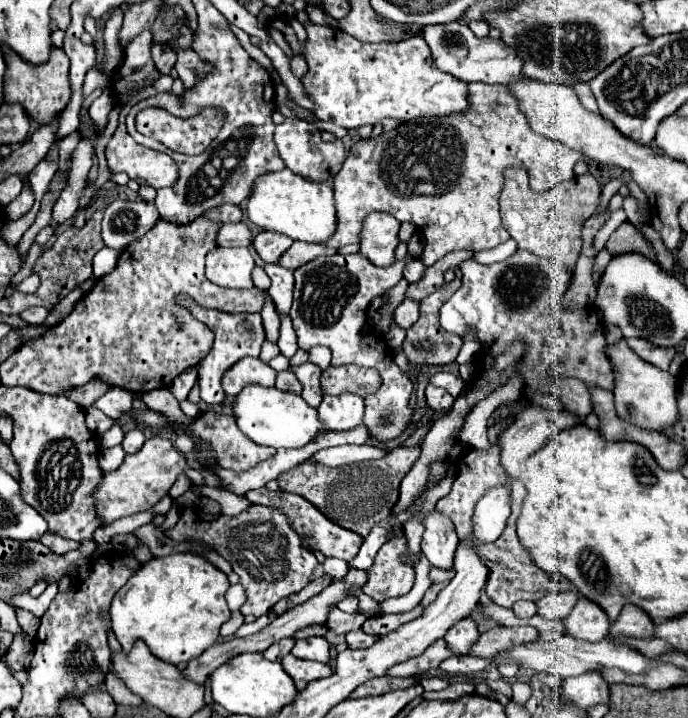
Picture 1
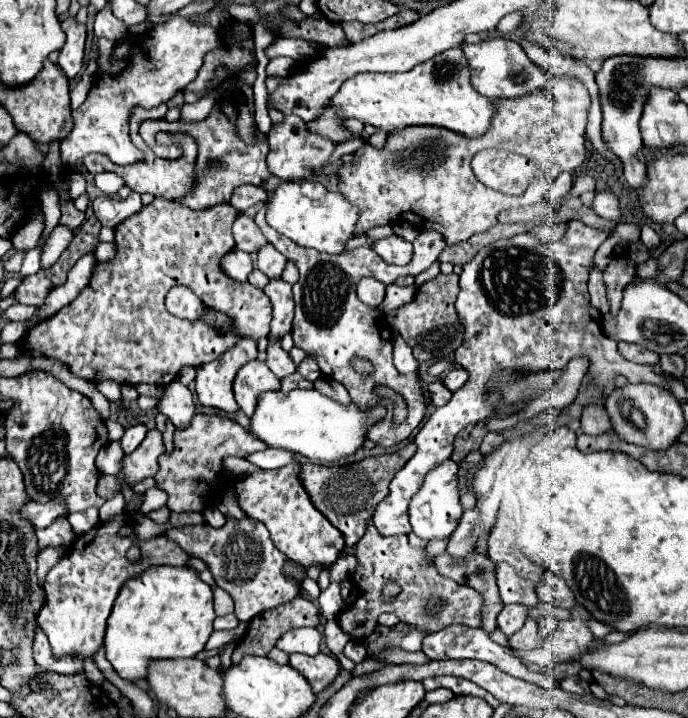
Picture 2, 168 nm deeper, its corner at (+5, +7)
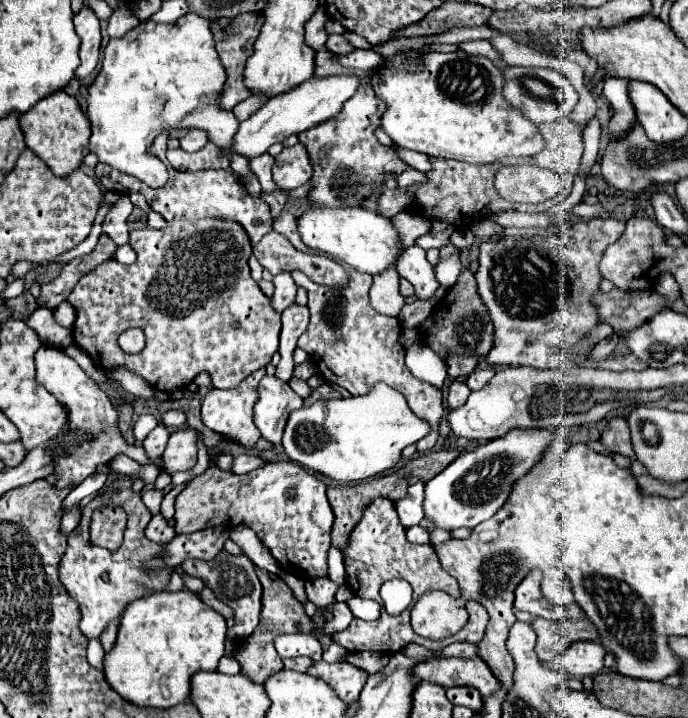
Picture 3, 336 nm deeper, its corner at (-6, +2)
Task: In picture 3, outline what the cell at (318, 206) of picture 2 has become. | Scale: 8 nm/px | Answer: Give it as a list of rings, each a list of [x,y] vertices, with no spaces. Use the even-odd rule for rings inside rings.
[[[310,205],[298,217],[298,233],[310,249],[322,251],[324,255],[328,255],[336,261],[348,263],[354,269],[372,273],[372,275],[378,275],[388,265],[394,265],[402,253],[398,249],[398,235],[396,235],[396,229],[392,227],[390,219],[378,215],[376,211],[364,209],[364,207],[332,209],[332,207]]]

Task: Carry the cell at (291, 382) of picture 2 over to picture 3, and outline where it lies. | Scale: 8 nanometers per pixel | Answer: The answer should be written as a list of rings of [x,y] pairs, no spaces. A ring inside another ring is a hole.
[[[322,383],[320,387],[312,389],[310,397],[308,397],[308,399],[304,399],[304,405],[308,407],[308,405],[312,405],[312,403],[320,401],[320,399],[336,399],[336,397],[342,397],[342,395],[340,395],[340,391],[338,391],[338,387],[332,387],[332,385],[328,385],[328,383]]]

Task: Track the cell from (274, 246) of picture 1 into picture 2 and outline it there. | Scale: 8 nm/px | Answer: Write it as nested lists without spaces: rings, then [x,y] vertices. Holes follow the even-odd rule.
[[[267,244],[265,248],[261,248],[261,252],[257,252],[257,268],[269,278],[269,280],[275,280],[275,278],[281,278],[283,274],[283,268],[287,264],[285,256],[281,256],[281,252],[277,252],[273,248],[273,244]]]

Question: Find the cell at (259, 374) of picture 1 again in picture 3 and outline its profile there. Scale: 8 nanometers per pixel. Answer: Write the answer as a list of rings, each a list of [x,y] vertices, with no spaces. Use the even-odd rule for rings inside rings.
[[[266,375],[258,383],[258,401],[254,405],[254,423],[262,437],[270,443],[280,443],[290,411],[302,407],[302,397],[276,375]]]

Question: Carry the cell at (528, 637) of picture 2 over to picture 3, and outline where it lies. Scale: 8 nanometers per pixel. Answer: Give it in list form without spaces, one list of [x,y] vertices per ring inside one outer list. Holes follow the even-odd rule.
[[[536,619],[534,621],[534,631],[538,635],[536,641],[536,655],[540,661],[548,663],[556,655],[560,655],[570,643],[580,641],[580,639],[596,639],[596,627],[588,621],[548,621],[548,619]]]

